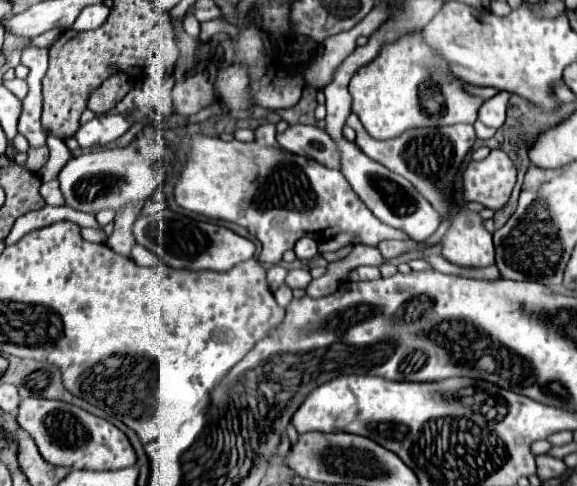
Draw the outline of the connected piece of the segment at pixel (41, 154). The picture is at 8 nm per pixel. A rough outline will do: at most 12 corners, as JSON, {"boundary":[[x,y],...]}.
{"boundary":[[29,148],[27,168],[39,172],[49,158],[49,148]]}

